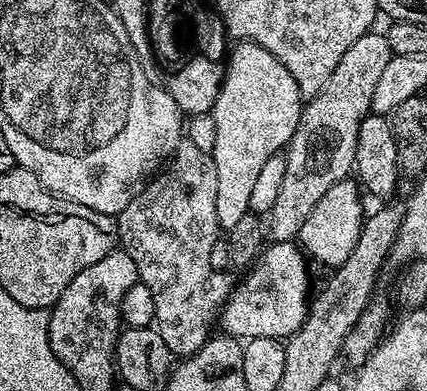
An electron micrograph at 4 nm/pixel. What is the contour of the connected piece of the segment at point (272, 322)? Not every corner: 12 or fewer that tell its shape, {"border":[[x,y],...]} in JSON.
{"border":[[270,242],[219,316],[232,338],[288,340],[311,300],[307,256]]}

